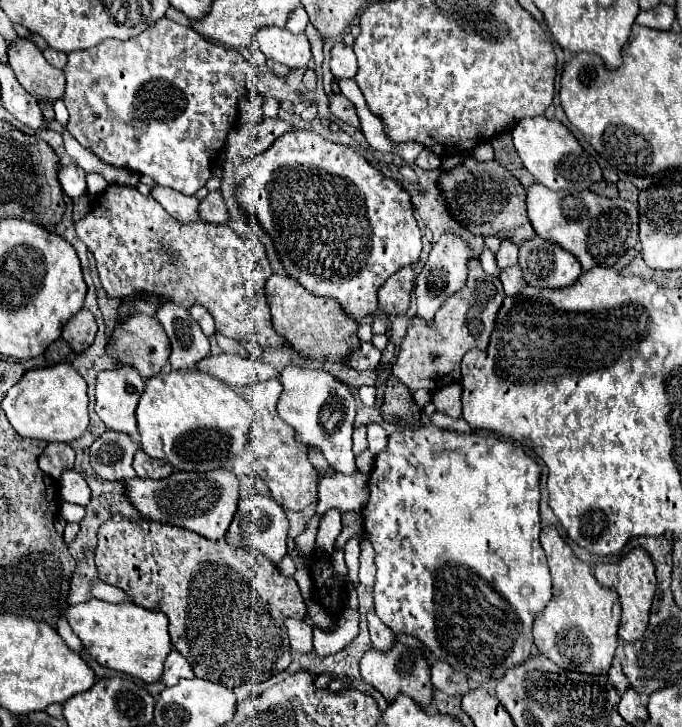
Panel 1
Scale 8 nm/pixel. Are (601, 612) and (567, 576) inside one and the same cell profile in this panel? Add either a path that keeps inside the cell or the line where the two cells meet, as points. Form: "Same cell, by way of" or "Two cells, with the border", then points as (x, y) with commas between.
Same cell, by way of (592, 621)

